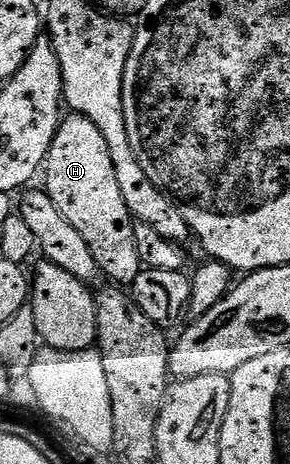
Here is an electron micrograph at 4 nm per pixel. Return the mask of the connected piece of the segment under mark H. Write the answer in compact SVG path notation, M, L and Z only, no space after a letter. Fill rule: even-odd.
M81 113L65 116L54 135L42 181L43 177L43 188L54 199L54 207L86 239L86 247L90 247L101 274L117 286L131 287L142 268L134 239L136 221L126 207L126 199L122 199L118 175L114 175L114 163L110 163L110 147L106 147L102 131Z

